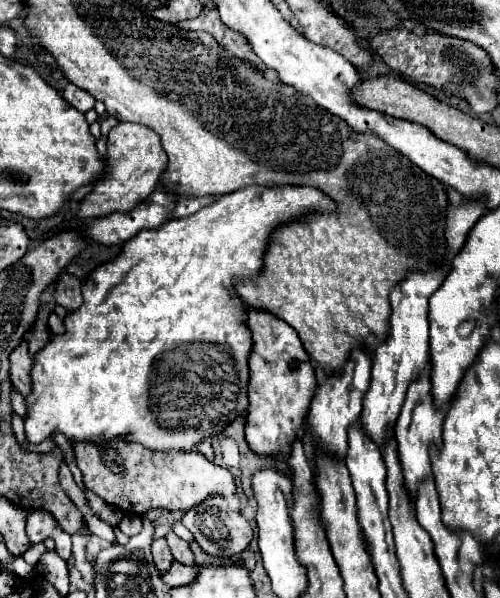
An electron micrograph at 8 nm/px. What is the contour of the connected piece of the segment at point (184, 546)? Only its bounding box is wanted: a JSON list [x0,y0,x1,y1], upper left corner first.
[164,531,194,565]

